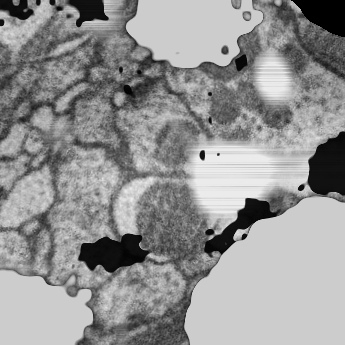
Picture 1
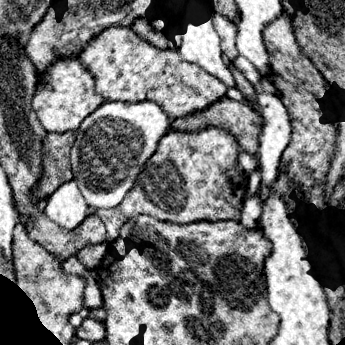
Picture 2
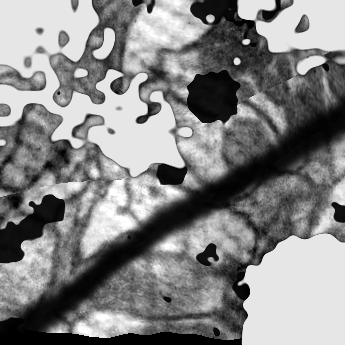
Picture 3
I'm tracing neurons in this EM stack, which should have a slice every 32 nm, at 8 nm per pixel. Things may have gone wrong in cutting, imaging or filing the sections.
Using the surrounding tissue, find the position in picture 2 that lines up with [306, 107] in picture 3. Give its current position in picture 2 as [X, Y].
[164, 258]

